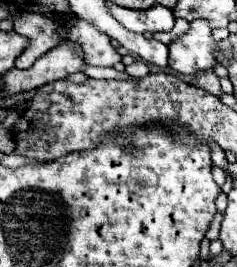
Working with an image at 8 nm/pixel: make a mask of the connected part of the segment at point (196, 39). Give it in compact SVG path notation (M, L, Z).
M202 19L192 21L190 29L174 39L168 49L168 65L184 75L212 69L216 63L216 41L212 39L210 25Z

